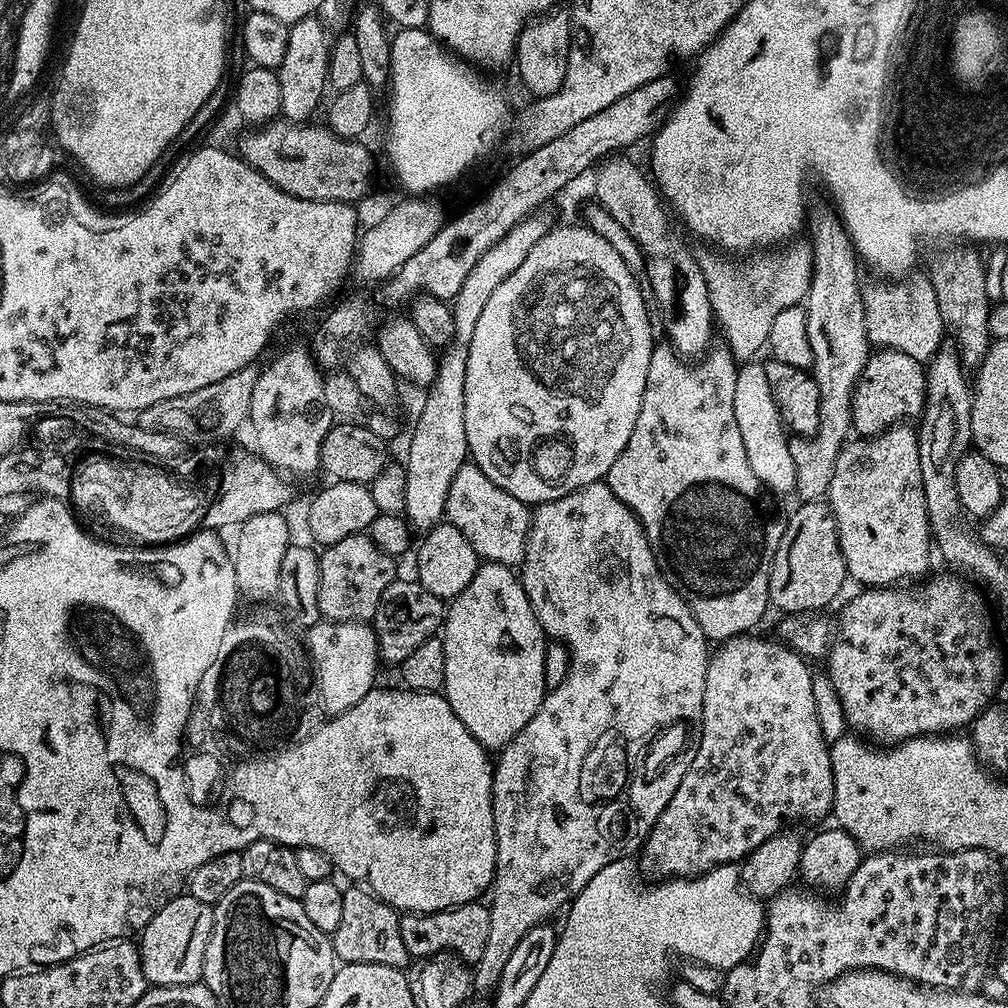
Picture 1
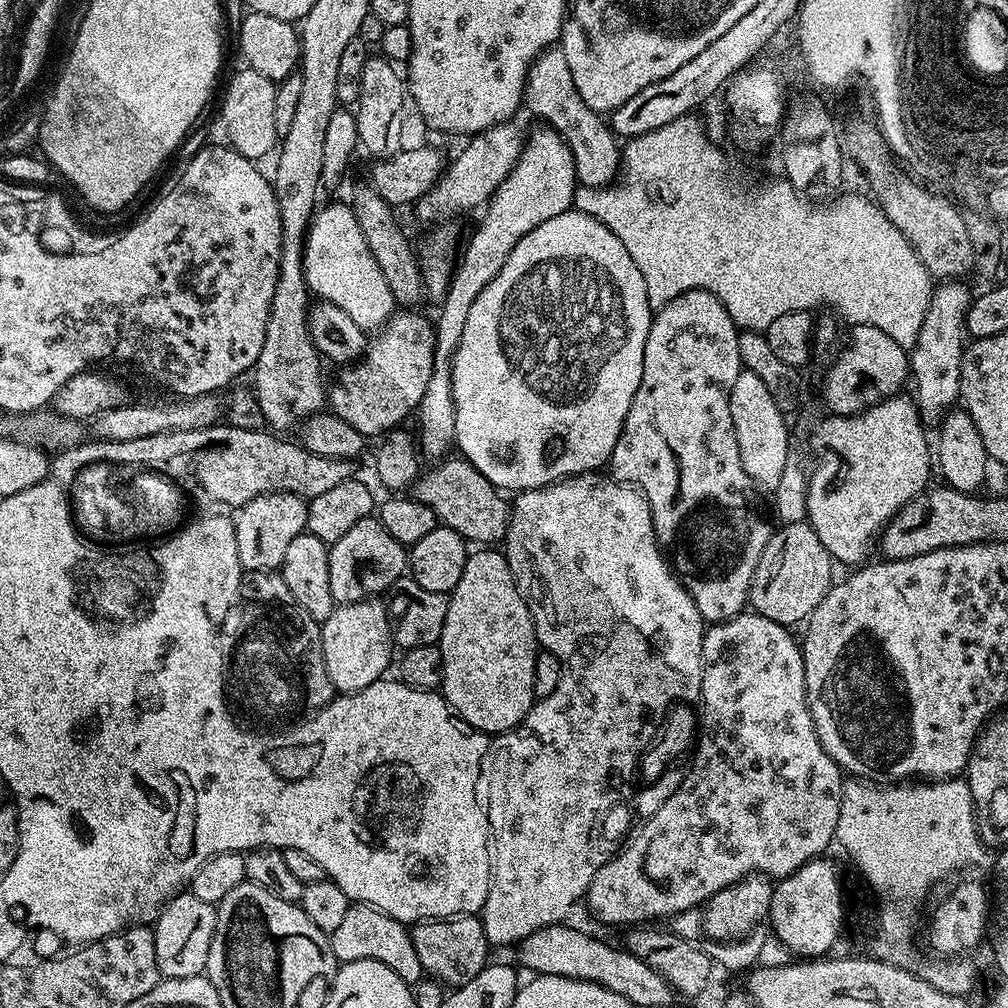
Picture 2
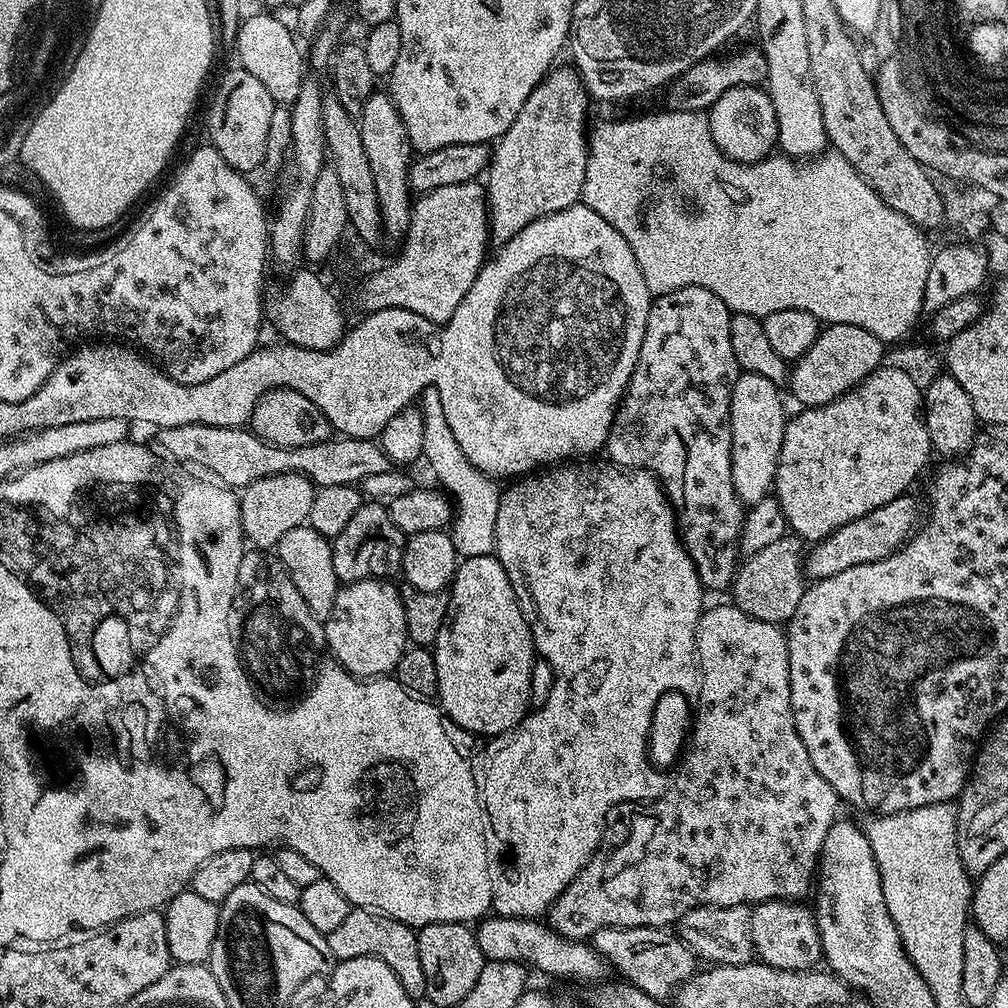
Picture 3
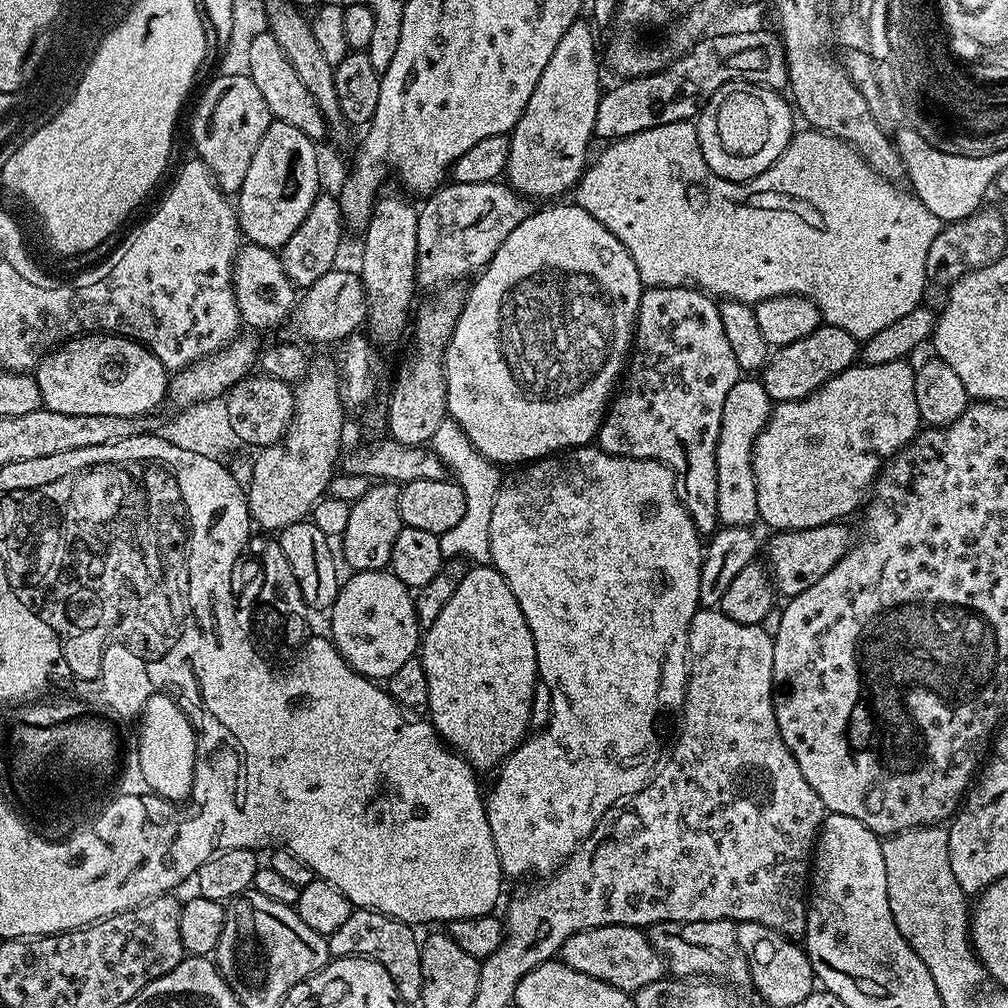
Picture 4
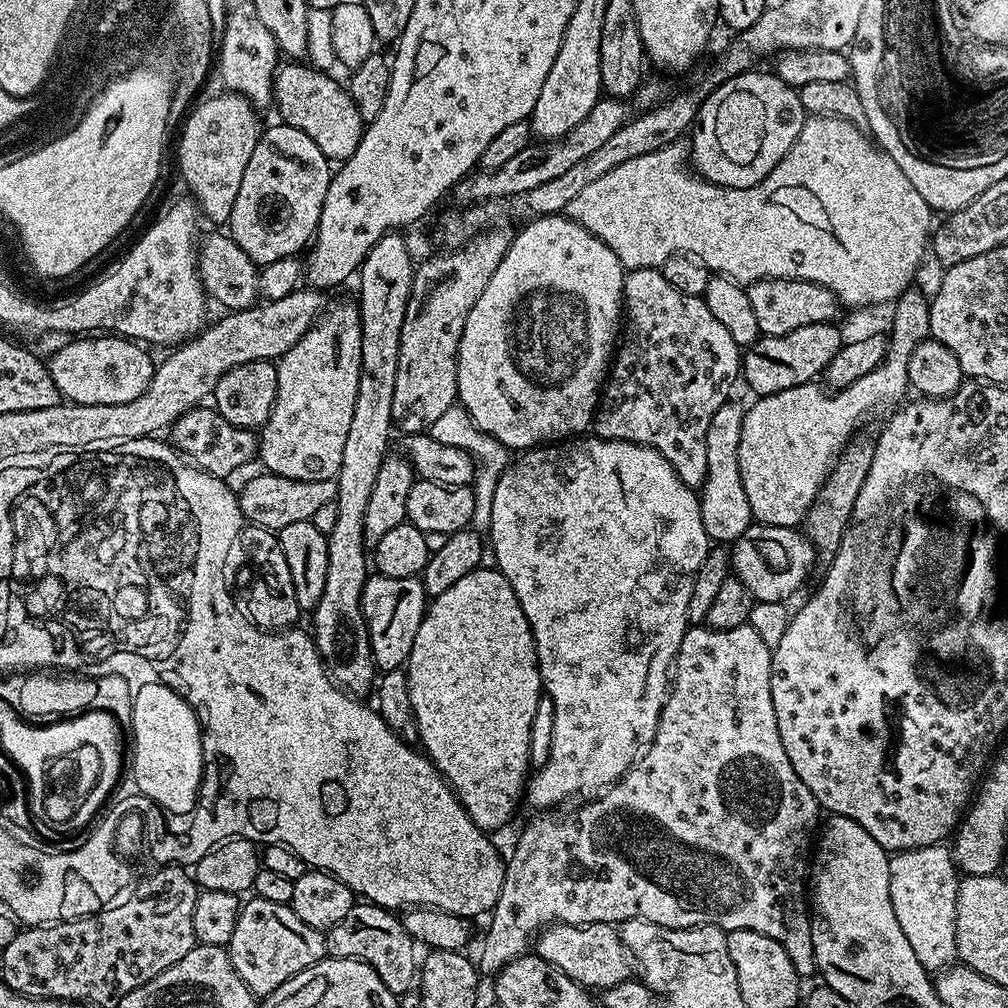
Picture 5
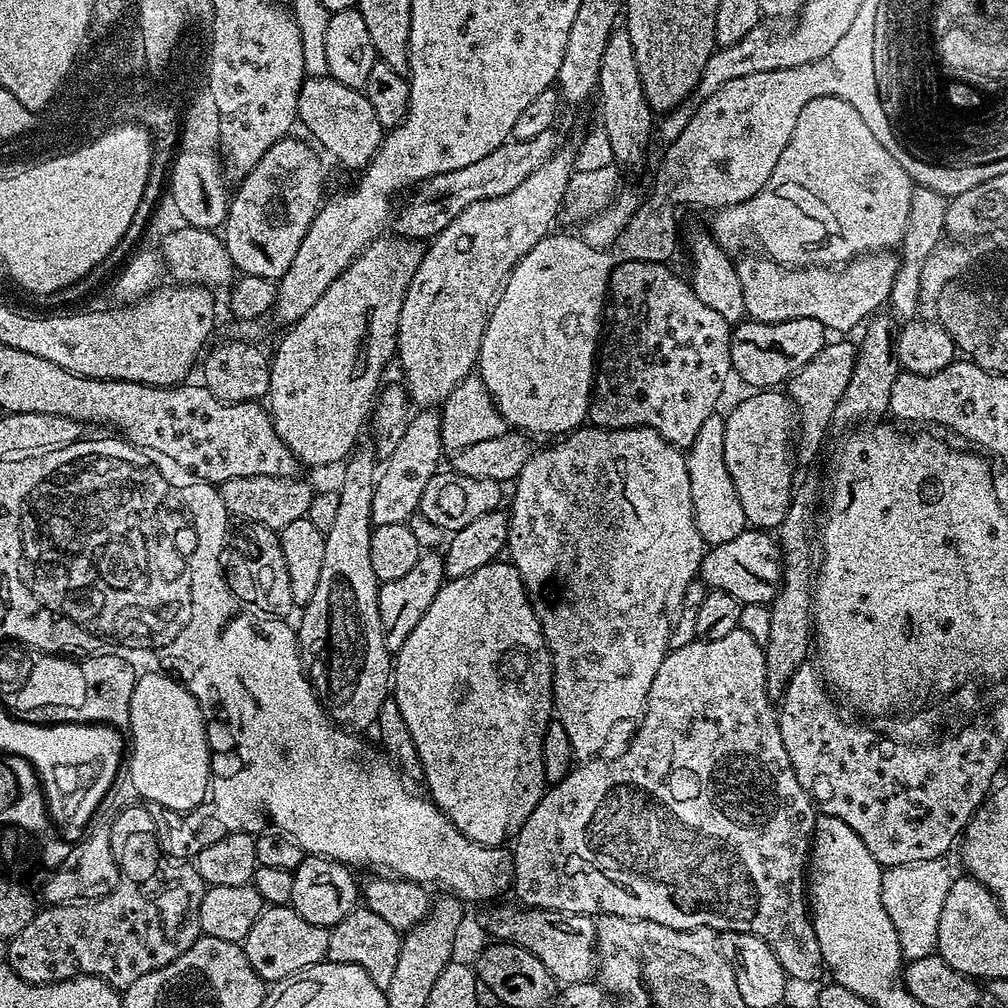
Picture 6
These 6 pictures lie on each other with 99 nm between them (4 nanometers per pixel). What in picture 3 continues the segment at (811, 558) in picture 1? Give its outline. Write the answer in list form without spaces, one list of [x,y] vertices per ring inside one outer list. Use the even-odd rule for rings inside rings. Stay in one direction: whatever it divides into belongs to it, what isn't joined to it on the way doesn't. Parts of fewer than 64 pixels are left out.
[[[785,534],[778,538],[778,542],[770,542],[770,546],[765,546],[763,550],[758,550],[753,556],[747,557],[732,577],[731,603],[735,604],[738,610],[742,610],[742,614],[758,618],[758,622],[770,622],[777,626],[787,625],[794,610],[798,610],[798,602],[802,602],[802,594],[806,587],[800,547],[801,541],[795,535]]]

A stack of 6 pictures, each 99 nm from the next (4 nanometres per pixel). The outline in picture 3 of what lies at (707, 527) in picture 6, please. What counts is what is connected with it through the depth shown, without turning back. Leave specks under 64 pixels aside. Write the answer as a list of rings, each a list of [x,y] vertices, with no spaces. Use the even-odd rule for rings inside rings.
[[[741,372],[730,394],[730,478],[734,482],[740,503],[745,506],[762,502],[762,498],[773,491],[776,482],[776,463],[782,450],[786,423],[784,400],[780,397],[780,391],[774,382],[770,382],[770,378]]]

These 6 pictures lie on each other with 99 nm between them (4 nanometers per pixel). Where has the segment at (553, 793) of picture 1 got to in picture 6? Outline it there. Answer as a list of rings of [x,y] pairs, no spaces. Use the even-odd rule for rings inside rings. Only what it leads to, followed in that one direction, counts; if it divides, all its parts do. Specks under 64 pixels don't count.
[[[581,426],[575,432],[567,433],[557,439],[549,448],[533,451],[532,457],[522,466],[520,475],[514,481],[516,493],[512,496],[512,508],[508,512],[508,546],[507,555],[510,562],[518,570],[524,588],[528,592],[528,600],[532,604],[534,614],[542,626],[542,634],[546,638],[546,646],[552,659],[552,698],[554,716],[570,737],[573,757],[581,761],[590,760],[601,755],[600,752],[608,744],[612,731],[627,720],[639,721],[644,715],[644,707],[650,694],[650,686],[654,682],[654,674],[658,674],[658,666],[662,666],[670,649],[668,639],[672,633],[672,624],[680,612],[682,598],[686,594],[686,586],[697,579],[700,563],[706,551],[702,534],[698,534],[698,526],[694,522],[694,506],[690,498],[690,474],[685,453],[662,438],[653,428],[597,428]]]

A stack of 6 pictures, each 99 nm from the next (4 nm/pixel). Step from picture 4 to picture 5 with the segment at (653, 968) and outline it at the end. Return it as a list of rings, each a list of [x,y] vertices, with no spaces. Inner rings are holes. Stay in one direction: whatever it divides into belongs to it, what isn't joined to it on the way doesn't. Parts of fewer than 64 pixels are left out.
[[[550,924],[535,937],[534,952],[550,966],[560,968],[566,978],[574,978],[574,982],[589,990],[618,986],[630,976],[628,950],[620,941],[619,931],[610,924]]]

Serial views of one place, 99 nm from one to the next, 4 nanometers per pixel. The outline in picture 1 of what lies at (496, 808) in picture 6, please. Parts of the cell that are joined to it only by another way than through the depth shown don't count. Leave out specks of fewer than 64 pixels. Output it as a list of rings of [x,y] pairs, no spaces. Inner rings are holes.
[[[481,563],[476,569],[474,578],[470,578],[470,586],[466,586],[466,590],[462,590],[462,594],[458,594],[447,605],[442,639],[446,650],[446,678],[444,679],[442,694],[450,702],[454,714],[458,714],[462,726],[466,726],[466,730],[470,730],[470,734],[474,734],[474,738],[478,738],[480,745],[489,750],[505,748],[516,737],[518,730],[522,730],[522,726],[526,726],[526,722],[530,722],[530,718],[534,718],[538,706],[542,706],[546,695],[544,675],[542,674],[542,662],[546,662],[544,627],[538,622],[538,618],[530,606],[530,598],[525,594],[517,573],[513,569],[507,568],[505,564]]]

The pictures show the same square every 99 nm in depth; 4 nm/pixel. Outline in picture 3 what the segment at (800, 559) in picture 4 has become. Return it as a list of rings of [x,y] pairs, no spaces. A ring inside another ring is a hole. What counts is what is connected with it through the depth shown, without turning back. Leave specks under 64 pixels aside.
[[[905,494],[886,502],[886,506],[878,506],[878,510],[870,510],[862,518],[854,518],[854,522],[846,522],[838,530],[834,530],[824,540],[815,541],[812,548],[807,549],[802,560],[805,577],[815,582],[822,578],[830,578],[834,574],[842,574],[842,570],[850,570],[850,566],[862,566],[870,562],[878,562],[890,554],[898,552],[918,527],[916,520],[916,500],[912,494]]]

